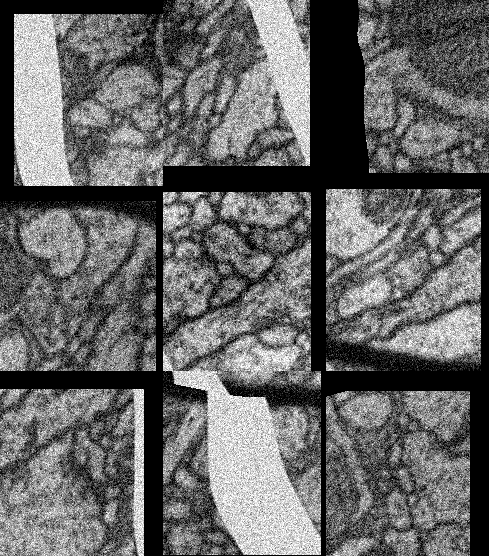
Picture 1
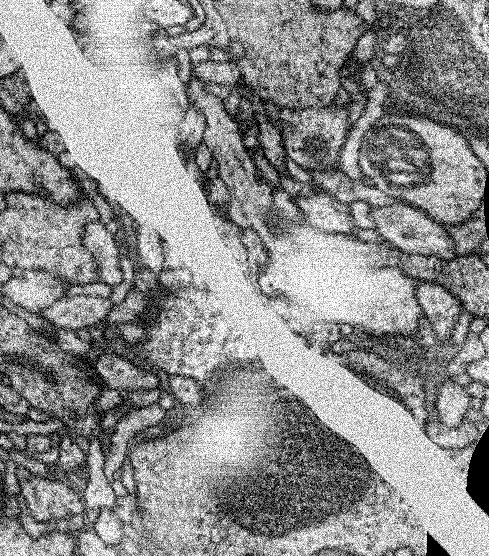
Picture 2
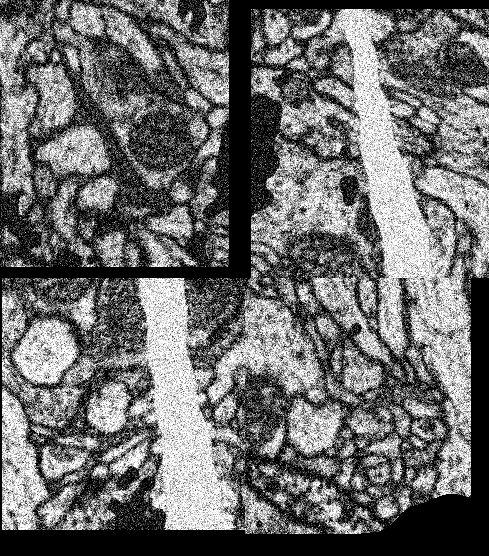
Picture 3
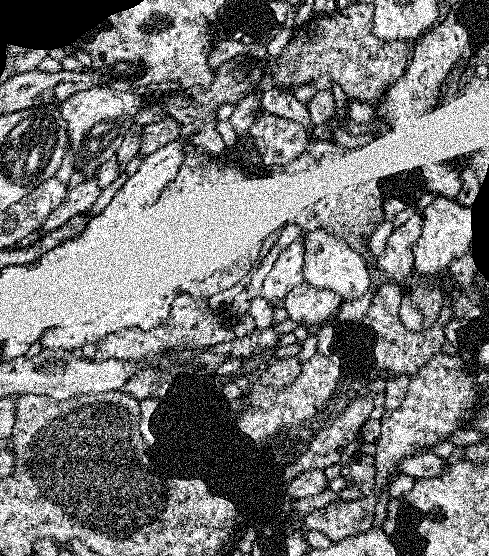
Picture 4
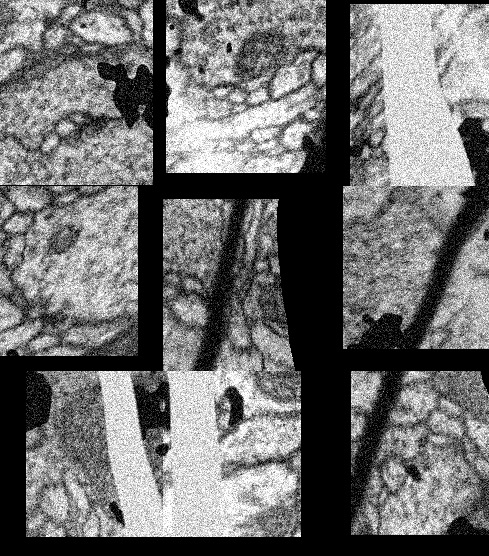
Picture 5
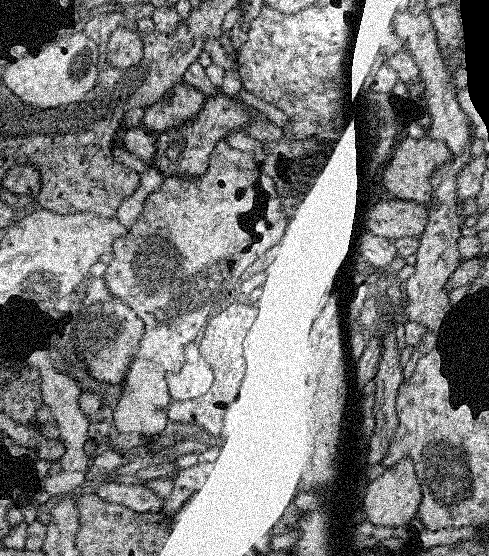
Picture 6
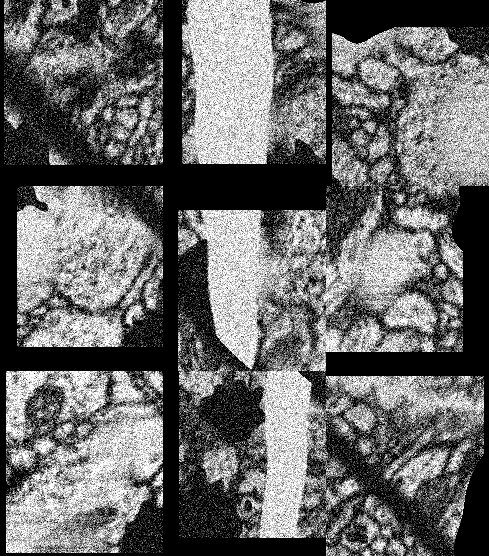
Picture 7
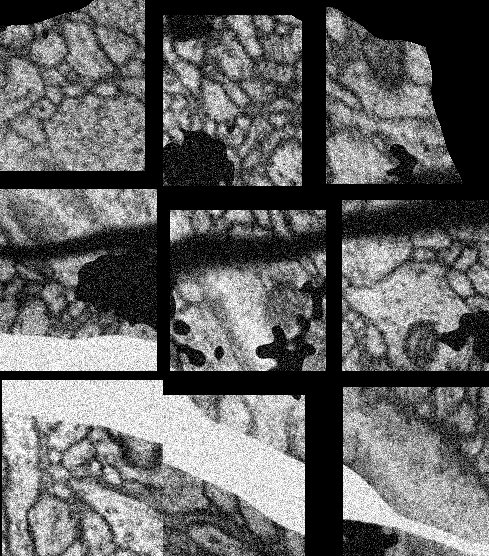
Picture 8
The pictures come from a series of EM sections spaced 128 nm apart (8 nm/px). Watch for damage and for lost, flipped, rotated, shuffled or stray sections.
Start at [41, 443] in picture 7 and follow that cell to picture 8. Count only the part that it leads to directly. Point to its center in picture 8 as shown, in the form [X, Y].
[450, 391]

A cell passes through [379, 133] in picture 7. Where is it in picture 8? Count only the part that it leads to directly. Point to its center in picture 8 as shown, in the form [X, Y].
[29, 128]

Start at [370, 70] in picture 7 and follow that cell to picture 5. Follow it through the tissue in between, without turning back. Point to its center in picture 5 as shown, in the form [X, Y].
[98, 28]

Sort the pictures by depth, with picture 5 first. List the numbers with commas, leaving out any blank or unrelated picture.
5, 4, 2, 1, 3, 6, 8, 7

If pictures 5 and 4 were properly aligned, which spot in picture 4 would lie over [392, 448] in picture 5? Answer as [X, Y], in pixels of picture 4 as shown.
[400, 346]

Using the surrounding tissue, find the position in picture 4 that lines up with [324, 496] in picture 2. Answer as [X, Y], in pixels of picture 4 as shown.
[63, 491]

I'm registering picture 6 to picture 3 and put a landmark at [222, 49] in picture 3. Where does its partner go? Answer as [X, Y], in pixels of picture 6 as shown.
[256, 81]

